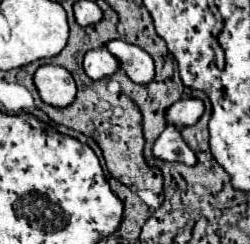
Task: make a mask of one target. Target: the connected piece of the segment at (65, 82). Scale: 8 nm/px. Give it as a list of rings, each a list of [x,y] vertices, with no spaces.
[[[42,65],[34,73],[36,89],[44,103],[54,107],[68,107],[76,99],[76,83],[70,71],[60,65]]]

